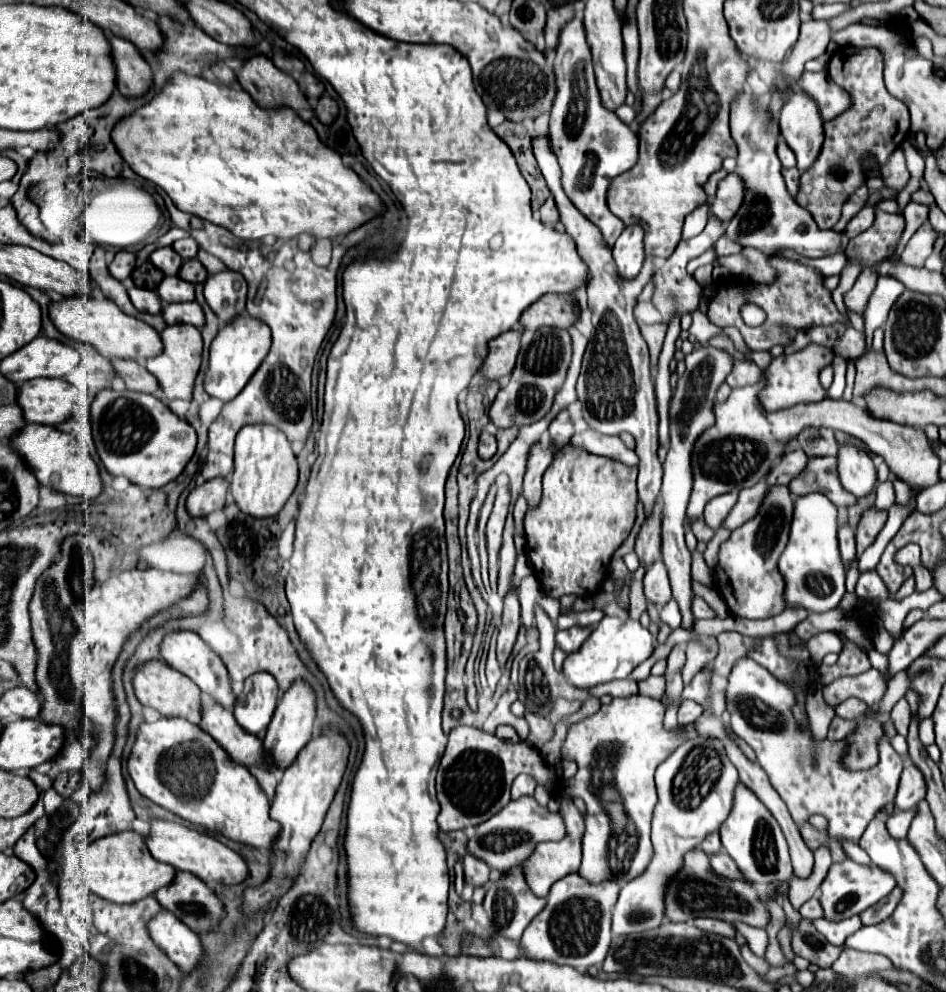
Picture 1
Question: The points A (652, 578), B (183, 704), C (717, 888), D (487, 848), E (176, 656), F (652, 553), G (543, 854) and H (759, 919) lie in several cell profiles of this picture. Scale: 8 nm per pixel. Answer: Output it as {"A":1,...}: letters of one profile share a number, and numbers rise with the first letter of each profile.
{"A":1,"B":2,"C":3,"D":4,"E":5,"F":6,"G":7,"H":3}

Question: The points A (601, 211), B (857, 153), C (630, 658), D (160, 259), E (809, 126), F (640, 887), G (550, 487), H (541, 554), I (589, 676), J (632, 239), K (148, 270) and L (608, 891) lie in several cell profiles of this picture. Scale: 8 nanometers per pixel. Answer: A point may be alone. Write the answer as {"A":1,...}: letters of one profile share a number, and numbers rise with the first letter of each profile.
{"A":1,"B":2,"C":3,"D":4,"E":5,"F":6,"G":7,"H":7,"I":3,"J":8,"K":9,"L":10}

